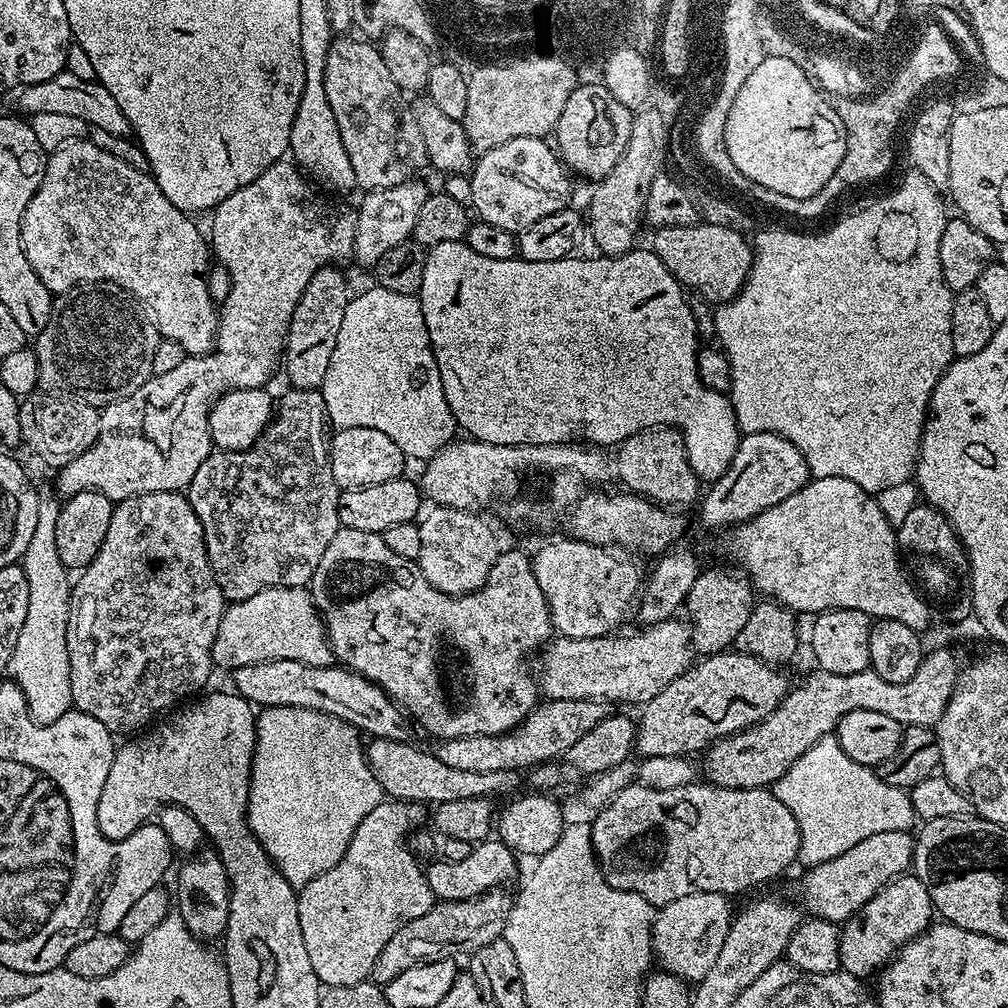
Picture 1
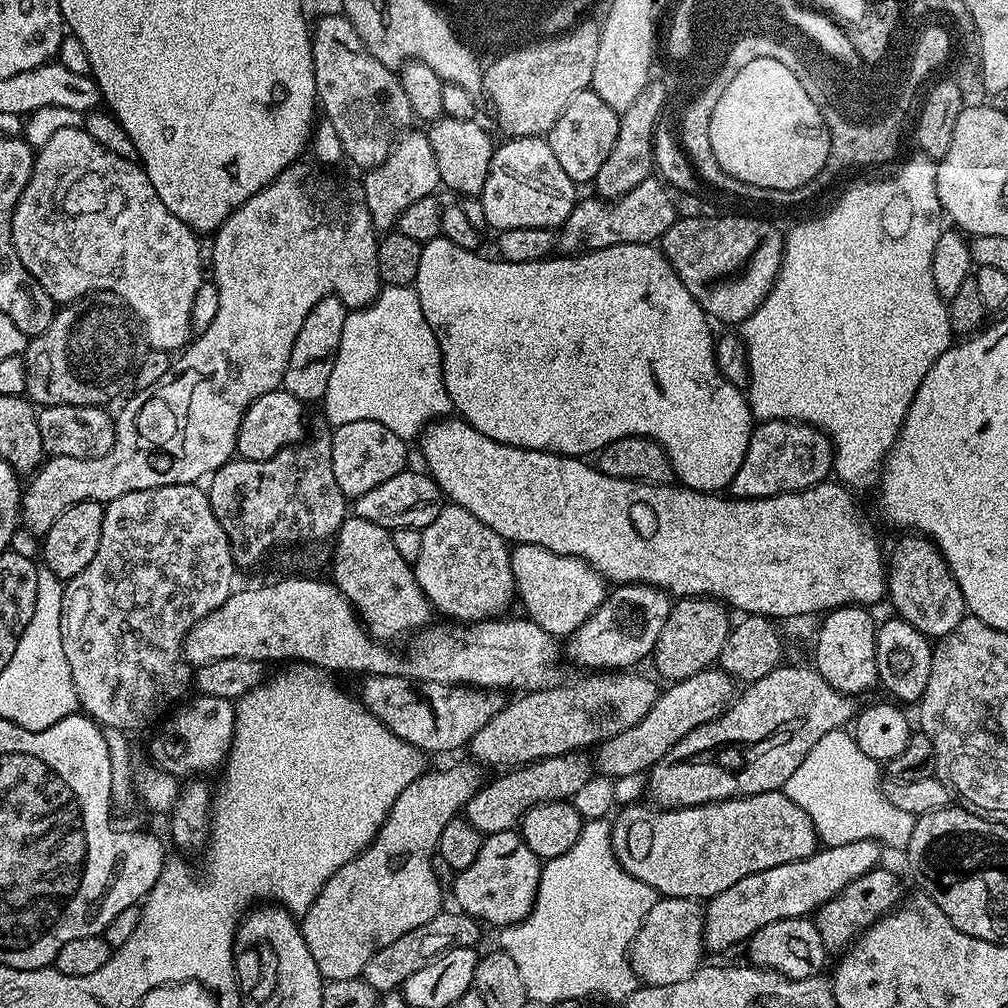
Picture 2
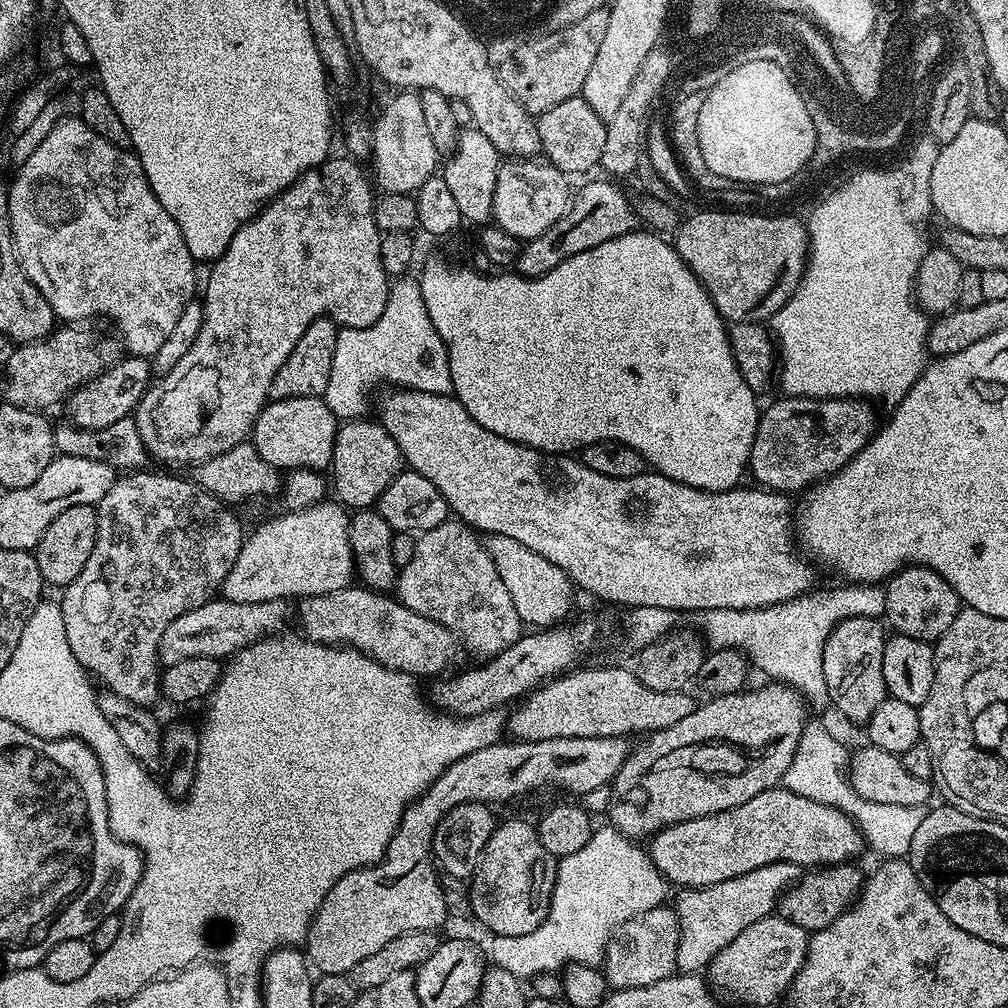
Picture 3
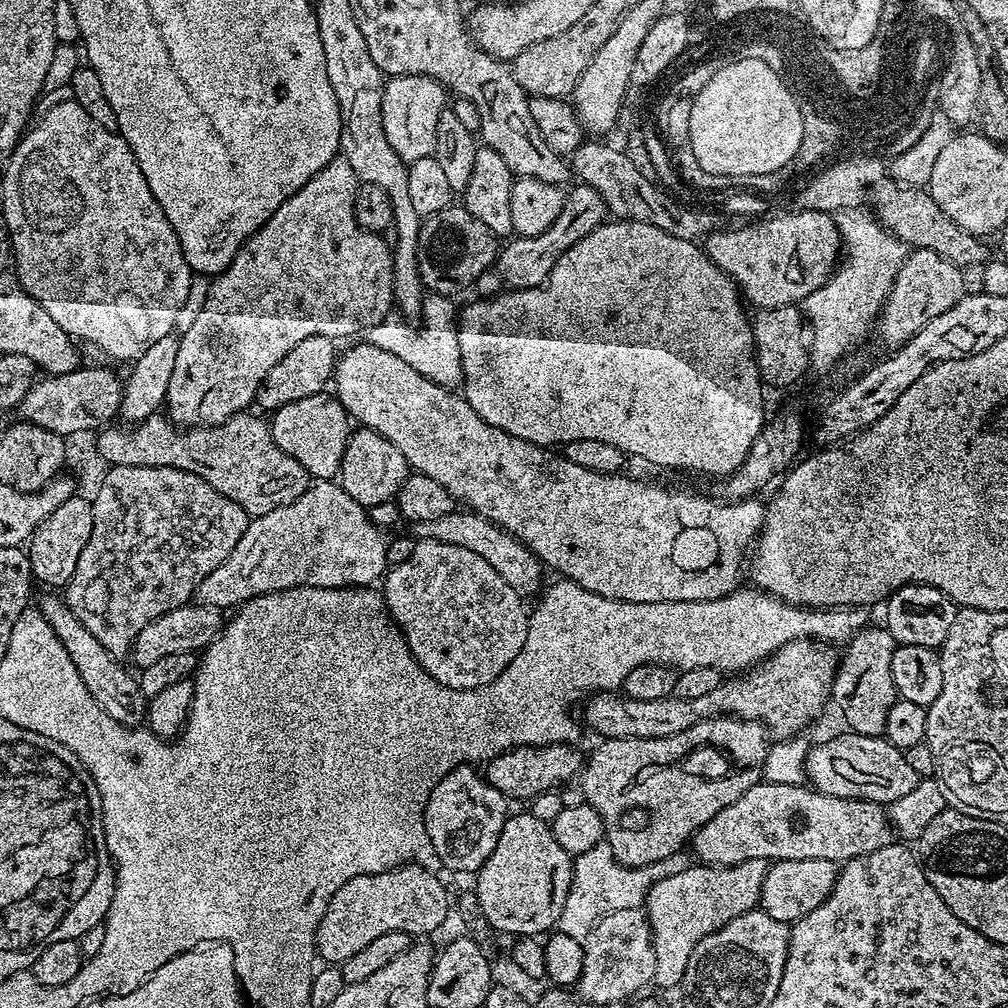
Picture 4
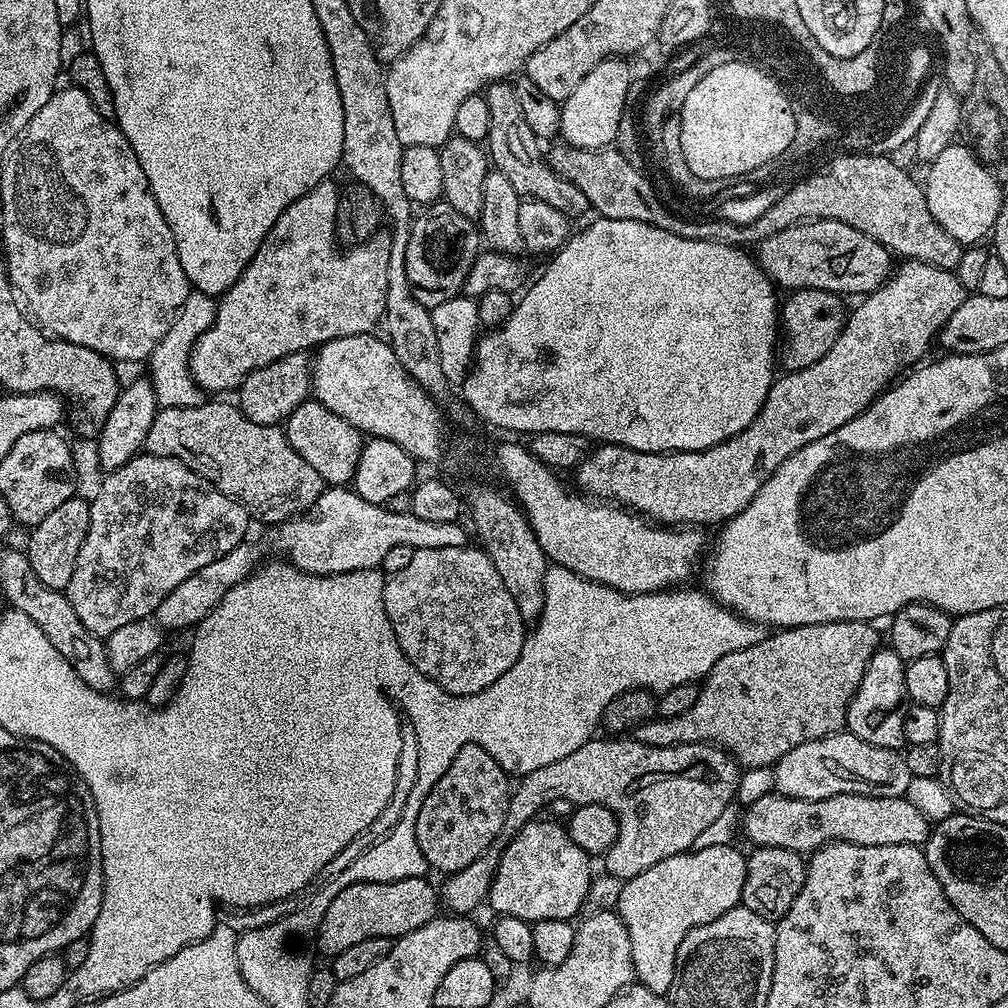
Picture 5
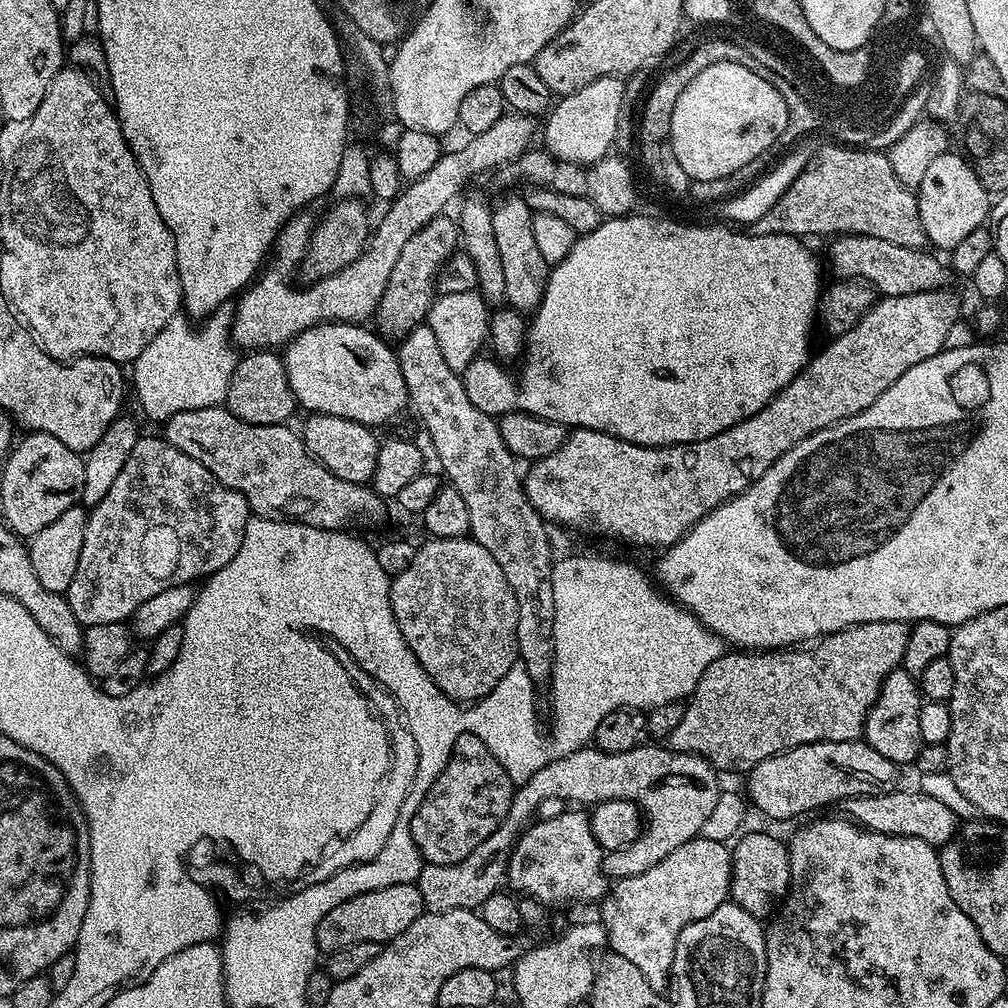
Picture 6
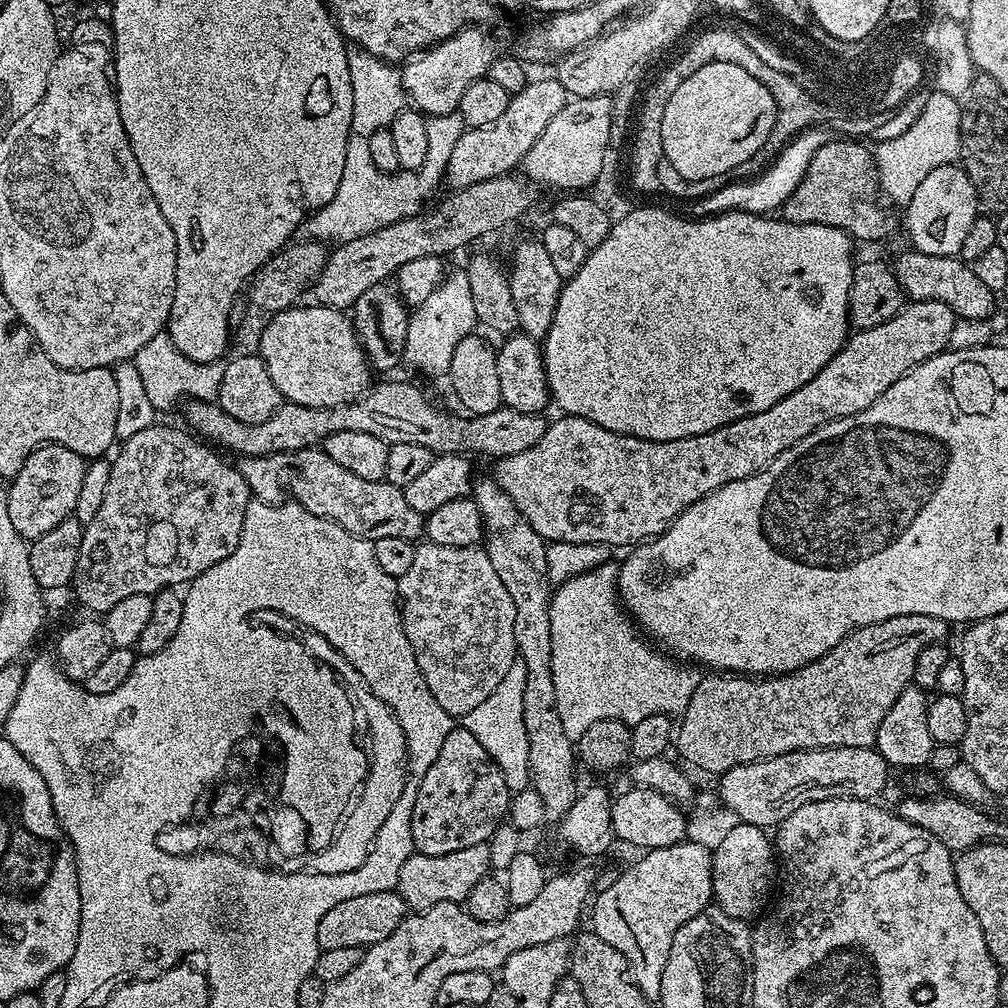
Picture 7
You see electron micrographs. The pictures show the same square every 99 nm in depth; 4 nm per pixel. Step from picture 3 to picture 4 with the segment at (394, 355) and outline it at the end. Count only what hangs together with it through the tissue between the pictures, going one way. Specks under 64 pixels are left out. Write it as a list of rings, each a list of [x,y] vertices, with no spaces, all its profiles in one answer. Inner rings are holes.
[[[425,295],[424,315],[419,325],[421,328],[415,332],[412,329],[415,327],[400,322],[392,332],[390,350],[398,354],[402,362],[410,362],[410,366],[414,366],[414,370],[418,370],[418,374],[422,374],[430,382],[449,390],[456,390],[464,383],[464,371],[458,336],[458,308],[452,304],[455,303],[447,296]]]

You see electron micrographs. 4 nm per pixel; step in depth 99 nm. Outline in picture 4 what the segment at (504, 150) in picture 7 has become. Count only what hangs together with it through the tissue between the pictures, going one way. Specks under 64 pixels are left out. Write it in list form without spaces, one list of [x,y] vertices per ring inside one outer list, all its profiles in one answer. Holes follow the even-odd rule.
[[[337,154],[331,162],[322,166],[322,170],[318,170],[318,174],[314,174],[314,178],[310,178],[310,182],[306,182],[306,186],[302,186],[302,190],[286,198],[286,202],[282,202],[282,206],[274,210],[272,217],[238,250],[228,269],[211,281],[204,304],[195,311],[196,317],[193,318],[192,325],[180,336],[178,358],[174,358],[174,374],[170,378],[166,412],[177,425],[214,427],[251,409],[258,394],[258,386],[266,378],[266,374],[270,374],[270,370],[274,370],[274,366],[278,366],[278,362],[282,362],[282,358],[286,358],[286,354],[290,354],[290,350],[294,350],[298,342],[311,336],[328,336],[331,340],[343,342],[347,336],[356,336],[359,332],[368,332],[371,328],[378,327],[387,318],[388,311],[393,311],[392,250],[389,241],[384,241],[385,237],[375,232],[358,230],[356,198],[350,192],[348,196],[348,184],[344,181],[344,176],[346,177],[344,158]]]

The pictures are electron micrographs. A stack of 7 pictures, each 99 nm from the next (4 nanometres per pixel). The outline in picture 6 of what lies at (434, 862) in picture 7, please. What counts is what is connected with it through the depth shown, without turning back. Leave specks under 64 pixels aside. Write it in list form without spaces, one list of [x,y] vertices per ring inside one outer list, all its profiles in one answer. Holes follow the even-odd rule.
[[[508,812],[492,834],[470,855],[454,865],[425,863],[416,879],[416,889],[422,894],[422,902],[429,912],[445,912],[455,908],[479,909],[490,894],[501,891],[506,880],[508,858],[512,846],[529,823],[530,817],[521,812]]]

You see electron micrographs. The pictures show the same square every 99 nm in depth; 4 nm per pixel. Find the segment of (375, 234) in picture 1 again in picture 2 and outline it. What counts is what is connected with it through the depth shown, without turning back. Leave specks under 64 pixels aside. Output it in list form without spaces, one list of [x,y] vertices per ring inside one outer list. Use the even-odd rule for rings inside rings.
[[[408,130],[397,139],[388,151],[388,157],[376,168],[369,168],[363,173],[362,183],[366,194],[366,206],[370,210],[372,225],[377,230],[395,229],[396,219],[406,210],[406,206],[411,206],[413,202],[418,202],[418,198],[426,198],[433,195],[441,187],[440,175],[438,174],[438,162],[434,162],[434,150],[430,150],[430,142],[423,131],[412,132]]]

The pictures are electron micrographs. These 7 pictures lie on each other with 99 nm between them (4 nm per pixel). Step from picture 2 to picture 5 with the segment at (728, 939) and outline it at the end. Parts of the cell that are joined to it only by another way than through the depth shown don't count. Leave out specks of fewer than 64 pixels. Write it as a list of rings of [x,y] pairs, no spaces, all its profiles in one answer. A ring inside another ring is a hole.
[[[708,844],[705,848],[700,847],[693,847],[670,858],[662,858],[658,866],[642,870],[642,874],[625,880],[620,885],[620,897],[615,911],[620,913],[622,922],[628,927],[635,979],[659,996],[673,991],[676,983],[676,955],[678,946],[682,946],[682,938],[686,938],[692,928],[702,926],[706,922],[714,922],[714,918],[726,914],[742,901],[742,886],[746,882],[748,865],[745,853],[740,853],[728,844]]]

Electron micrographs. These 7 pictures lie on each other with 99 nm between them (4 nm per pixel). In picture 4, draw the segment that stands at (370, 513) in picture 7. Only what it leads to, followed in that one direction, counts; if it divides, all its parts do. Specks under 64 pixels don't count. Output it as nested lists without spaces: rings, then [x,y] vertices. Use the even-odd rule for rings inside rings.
[[[159,412],[134,427],[122,426],[120,429],[109,426],[101,429],[97,440],[98,451],[111,467],[162,466],[196,473],[223,497],[242,506],[249,517],[255,518],[276,510],[278,506],[290,506],[290,502],[298,502],[298,498],[302,498],[302,494],[306,494],[310,487],[310,477],[300,463],[294,462],[294,458],[290,458],[290,454],[286,454],[286,450],[282,450],[282,446],[274,442],[271,425],[265,419],[263,421],[252,414],[254,413],[240,413],[214,427],[181,428],[167,415]]]

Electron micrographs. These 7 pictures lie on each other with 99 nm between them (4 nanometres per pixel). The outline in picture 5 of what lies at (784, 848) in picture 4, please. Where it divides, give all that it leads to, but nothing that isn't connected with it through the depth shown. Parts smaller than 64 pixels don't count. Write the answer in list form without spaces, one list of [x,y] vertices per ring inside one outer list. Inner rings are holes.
[[[769,794],[747,805],[743,811],[744,832],[753,840],[753,845],[762,848],[778,846],[801,854],[811,854],[823,844],[830,844],[834,840],[858,846],[923,846],[933,829],[926,814],[922,814],[922,810],[918,810],[918,806],[914,806],[914,802],[910,802],[907,796],[882,798],[838,794],[821,800],[803,800]]]

